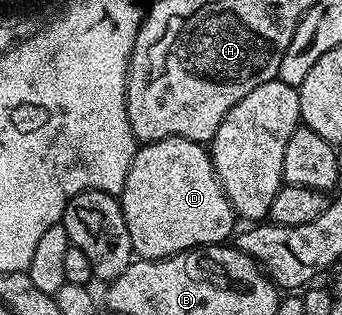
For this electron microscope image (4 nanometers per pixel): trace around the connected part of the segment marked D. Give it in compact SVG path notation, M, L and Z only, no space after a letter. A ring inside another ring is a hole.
M167 137L141 144L136 150L118 200L126 219L132 252L137 258L146 261L161 261L163 257L173 257L187 249L227 242L238 224L230 199L222 191L220 180L216 177L211 152L201 142L185 137Z

